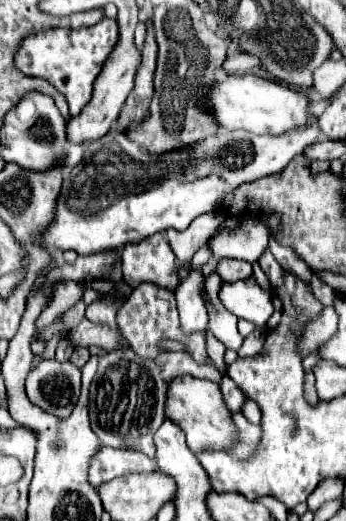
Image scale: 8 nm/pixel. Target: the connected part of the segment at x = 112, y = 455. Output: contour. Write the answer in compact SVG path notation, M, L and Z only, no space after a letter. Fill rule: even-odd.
M101 447L97 457L93 457L93 461L89 463L89 483L93 485L93 489L99 489L101 483L107 483L115 477L129 473L151 473L157 469L157 463L145 453Z

